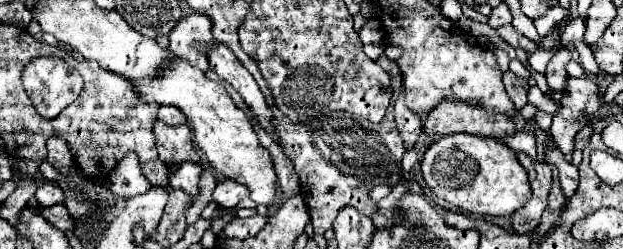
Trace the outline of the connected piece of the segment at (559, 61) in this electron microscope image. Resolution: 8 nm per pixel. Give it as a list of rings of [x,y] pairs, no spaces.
[[[561,48],[557,54],[553,54],[553,58],[549,60],[547,64],[547,70],[545,70],[545,80],[547,80],[547,86],[555,92],[563,90],[563,82],[567,80],[567,70],[565,70],[565,64],[571,60],[571,52],[567,48]]]

